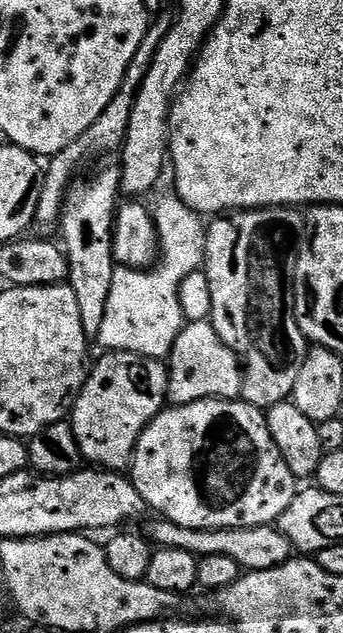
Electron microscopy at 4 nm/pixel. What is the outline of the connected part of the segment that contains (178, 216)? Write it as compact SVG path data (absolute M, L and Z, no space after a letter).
M177 195L169 196L160 198L158 206L152 209L154 228L158 230L160 260L153 267L118 267L114 270L112 291L108 291L108 311L104 311L104 324L96 338L103 350L166 359L180 335L184 324L178 294L180 283L203 268L206 229L199 214L188 208Z

